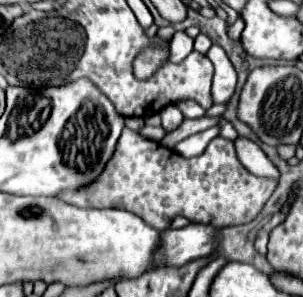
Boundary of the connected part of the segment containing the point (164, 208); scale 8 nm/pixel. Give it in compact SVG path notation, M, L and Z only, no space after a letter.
M124 128L118 139L114 157L108 161L104 173L92 185L84 187L84 191L64 193L62 199L78 207L96 207L96 209L120 207L136 213L156 229L166 229L174 217L182 217L182 215L192 223L230 227L230 225L244 225L256 219L256 215L262 211L262 207L266 205L274 189L276 189L276 181L254 177L244 169L244 165L238 161L234 143L224 137L214 137L202 155L186 159L174 149L168 149L152 139L146 139L137 132Z

